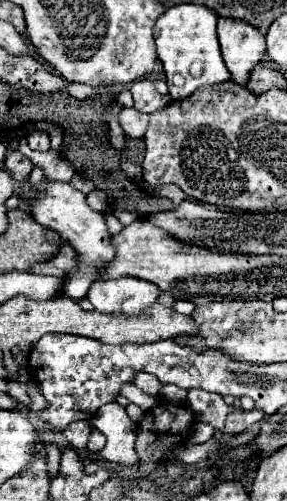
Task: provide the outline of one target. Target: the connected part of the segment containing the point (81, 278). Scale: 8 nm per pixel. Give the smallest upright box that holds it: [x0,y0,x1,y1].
[30,179,116,299]

